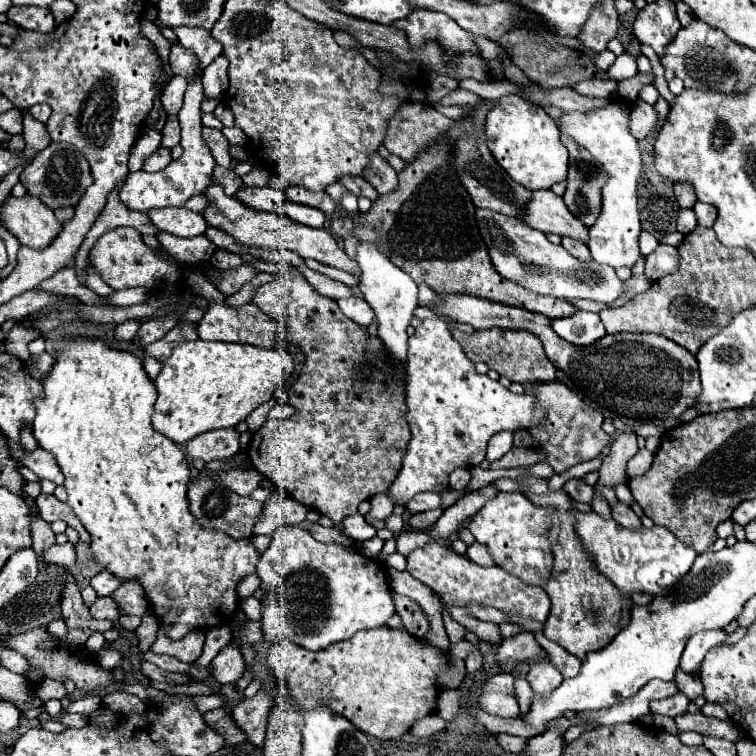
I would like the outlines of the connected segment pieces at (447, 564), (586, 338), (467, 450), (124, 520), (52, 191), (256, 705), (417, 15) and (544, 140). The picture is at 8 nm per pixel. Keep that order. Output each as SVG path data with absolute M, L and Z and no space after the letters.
M429 542L407 554L407 572L417 580L421 580L423 584L427 584L433 592L443 596L447 604L453 606L465 606L469 602L477 602L499 608L503 612L517 612L525 618L539 622L545 622L549 614L549 598L543 588L523 584L519 578L509 576L509 572L499 566L483 568L471 562L467 556L461 556L439 542Z
M575 312L569 318L551 320L551 326L559 338L567 340L573 346L589 346L607 334L599 320L599 314L593 312Z
M443 318L423 320L409 338L407 408L413 438L407 444L403 466L389 488L395 504L407 504L417 492L449 488L449 474L459 466L479 466L485 460L489 438L497 432L529 430L545 420L543 406L535 400L535 394L513 394L487 374L479 374Z
M63 336L59 342L57 342L57 348L55 348L55 360L53 360L53 366L47 374L47 378L43 380L43 396L37 396L35 398L35 408L37 408L37 416L33 420L33 434L39 442L39 446L47 452L51 452L61 468L61 472L65 474L65 488L67 488L67 494L69 494L69 500L67 504L73 508L75 516L81 520L81 524L87 528L87 532L91 534L91 550L93 550L93 556L97 562L101 562L109 572L113 572L115 576L123 578L123 580L129 580L129 578L137 578L145 592L147 592L147 600L151 604L151 610L155 612L157 620L167 624L169 630L169 638L177 640L177 638L183 638L189 630L193 628L215 628L215 626L223 626L223 624L231 624L233 622L233 616L235 616L235 610L239 606L239 600L237 600L237 582L241 578L245 578L247 574L253 574L255 572L255 566L259 562L259 554L257 550L253 548L253 544L249 540L233 540L229 536L225 536L223 532L219 530L207 530L207 528L201 528L191 512L189 512L189 502L187 502L187 488L189 488L189 468L187 468L187 460L181 452L181 448L171 442L169 438L161 436L159 432L153 430L151 426L151 414L153 414L153 404L157 400L157 390L153 386L153 380L147 376L141 360L127 352L127 350L113 350L105 340L101 338L89 338L89 336L79 336L79 338L71 338L71 336Z
M51 142L45 150L41 150L31 164L27 164L21 172L21 182L25 184L29 194L35 194L45 202L49 208L59 208L59 206L75 206L85 192L85 188L93 182L89 164L85 156L73 148L71 144L61 144L61 142Z
M257 692L253 698L243 700L239 706L235 706L231 712L235 724L243 730L247 740L257 748L263 748L271 702L273 696L269 696L269 692Z
M417 8L407 18L395 22L397 28L407 32L407 38L413 46L419 46L427 40L439 42L449 54L457 52L479 52L467 34L455 20L451 20L443 12L431 12L425 8Z
M517 94L493 100L493 108L485 120L485 134L491 154L521 186L533 186L531 190L547 190L555 182L565 180L569 160L567 148L561 142L555 120L539 104L531 104Z

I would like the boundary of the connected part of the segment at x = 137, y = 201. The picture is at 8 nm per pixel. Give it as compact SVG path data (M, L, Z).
M197 78L191 86L187 86L185 90L185 104L179 112L179 122L181 122L181 146L183 146L183 156L179 160L173 160L167 168L159 170L159 172L129 172L127 180L123 182L121 190L119 190L119 200L129 208L129 210L137 210L137 212L149 212L155 208L169 208L169 206L185 206L185 202L195 196L195 194L203 194L211 180L213 180L213 168L215 168L215 160L211 156L211 152L207 150L203 138L201 138L201 102L203 102L203 90L201 90L201 80Z

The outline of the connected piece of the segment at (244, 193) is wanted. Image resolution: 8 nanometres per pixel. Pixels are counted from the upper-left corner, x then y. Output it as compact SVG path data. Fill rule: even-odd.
M241 186L239 192L235 192L235 198L241 200L245 206L253 208L253 210L261 210L261 212L269 212L269 210L279 210L285 194L273 186L265 186L265 188L247 188Z

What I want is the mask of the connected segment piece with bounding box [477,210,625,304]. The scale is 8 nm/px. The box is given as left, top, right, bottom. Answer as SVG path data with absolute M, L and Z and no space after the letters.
M477 210L477 226L483 240L487 242L495 270L503 278L535 294L565 300L585 298L603 304L613 304L623 296L625 280L617 276L615 268L611 268L609 264L597 264L595 260L575 260L575 256L571 256L561 244L551 244L543 232L525 226L513 216L497 214L491 210Z

